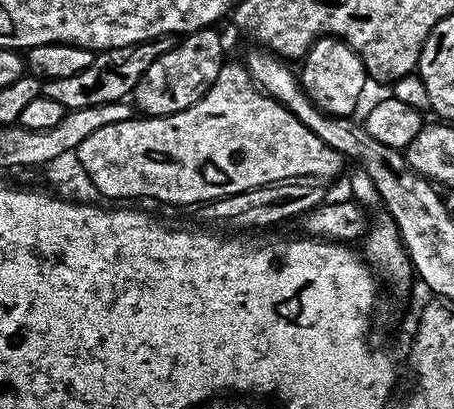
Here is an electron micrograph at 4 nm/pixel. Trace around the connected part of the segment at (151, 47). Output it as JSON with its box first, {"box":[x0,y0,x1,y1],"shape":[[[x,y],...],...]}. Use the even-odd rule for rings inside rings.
{"box":[42,37,175,111],"shape":[[[157,37],[139,45],[103,49],[95,55],[89,67],[84,67],[84,71],[80,71],[80,75],[68,75],[65,79],[43,81],[42,96],[56,99],[56,103],[60,103],[60,107],[64,107],[67,111],[126,101],[133,94],[136,83],[140,83],[144,71],[148,71],[148,67],[152,67],[152,63],[156,63],[160,55],[173,49],[175,44],[174,37]]]}

